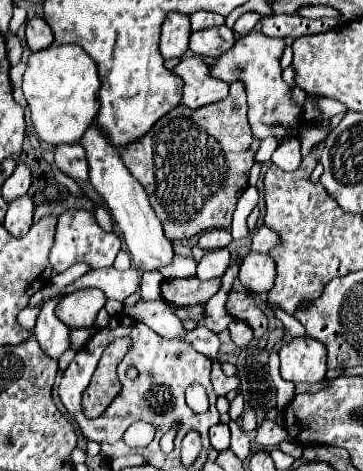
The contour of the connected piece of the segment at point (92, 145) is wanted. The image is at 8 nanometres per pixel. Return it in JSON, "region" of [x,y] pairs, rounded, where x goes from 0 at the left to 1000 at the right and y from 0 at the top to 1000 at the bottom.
{"region":[[[253,263],[237,276],[220,306],[237,314],[237,335],[242,335],[242,352],[248,352],[248,386],[264,399],[264,408],[287,420],[287,429],[298,433],[320,480],[336,488],[336,501],[358,531],[369,565],[391,577],[397,573],[441,573],[446,565],[463,565],[479,552],[474,514],[452,501],[446,480],[402,420],[397,399],[347,361],[347,348],[336,344],[331,323],[314,310],[303,310],[303,301],[292,297],[292,289],[281,280],[270,280],[264,263]]]}

